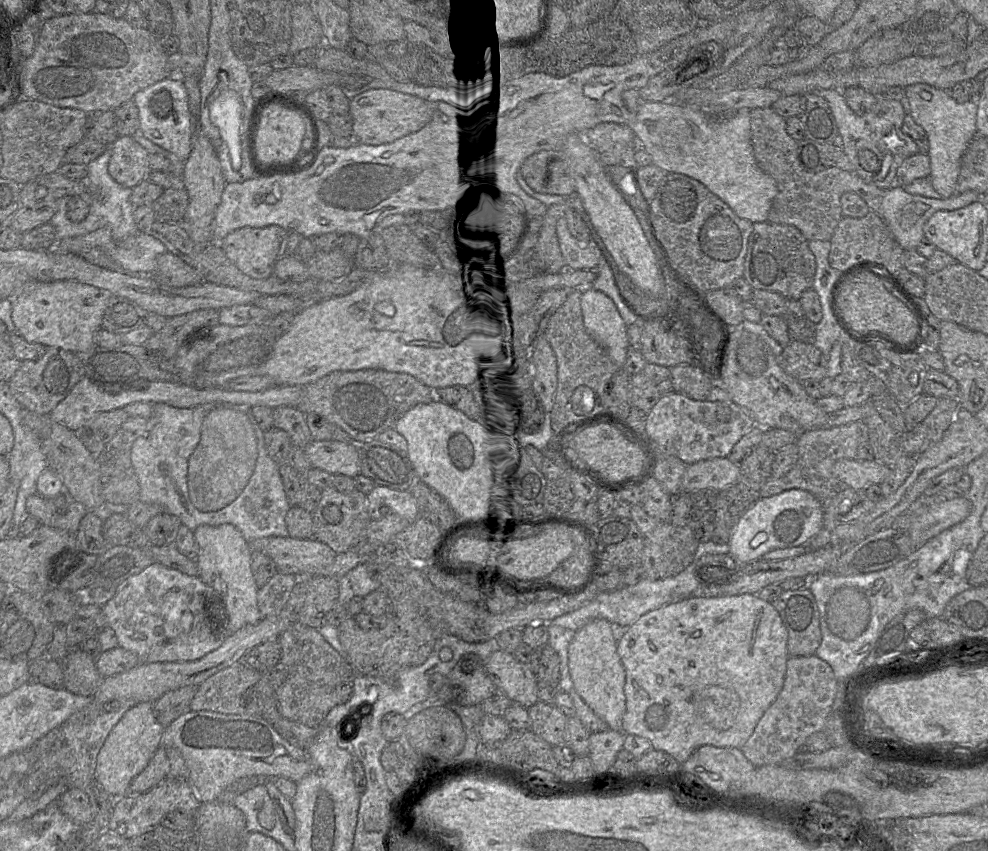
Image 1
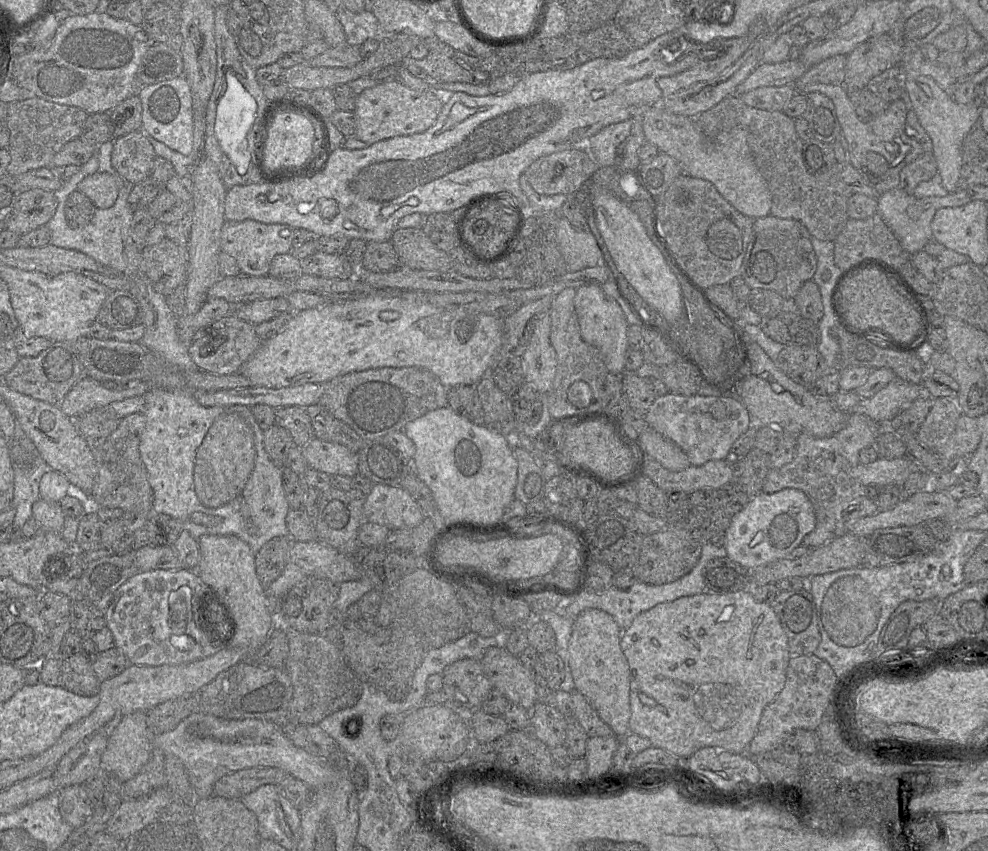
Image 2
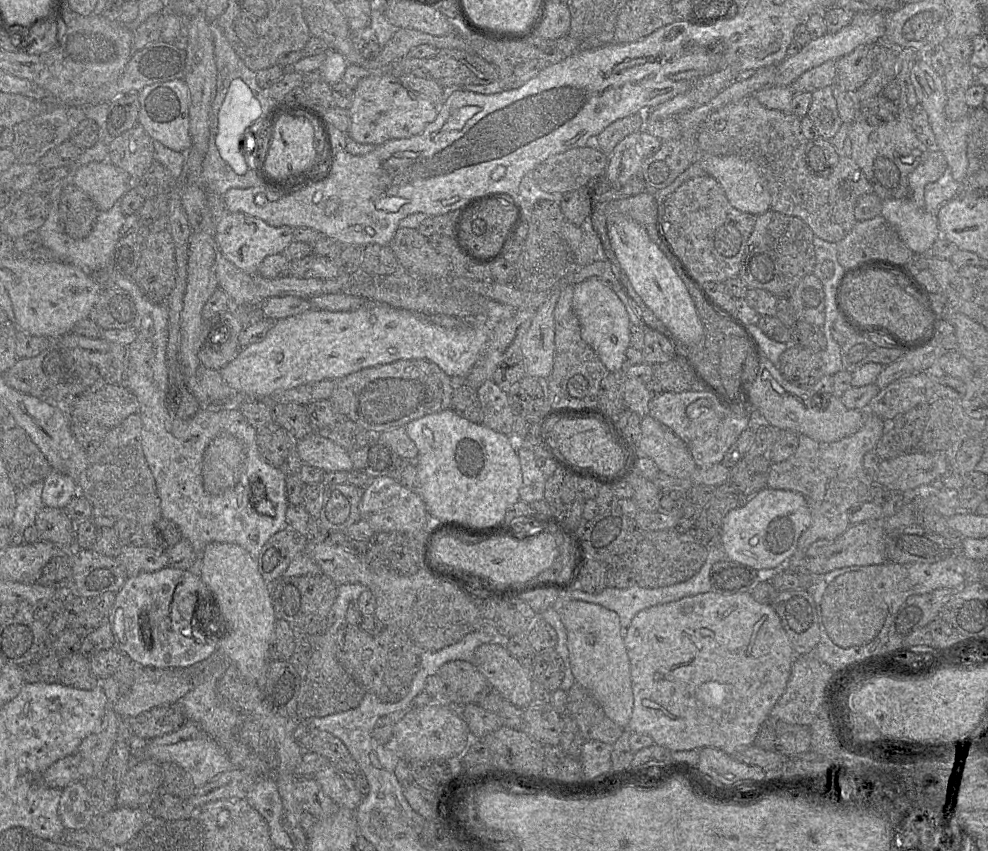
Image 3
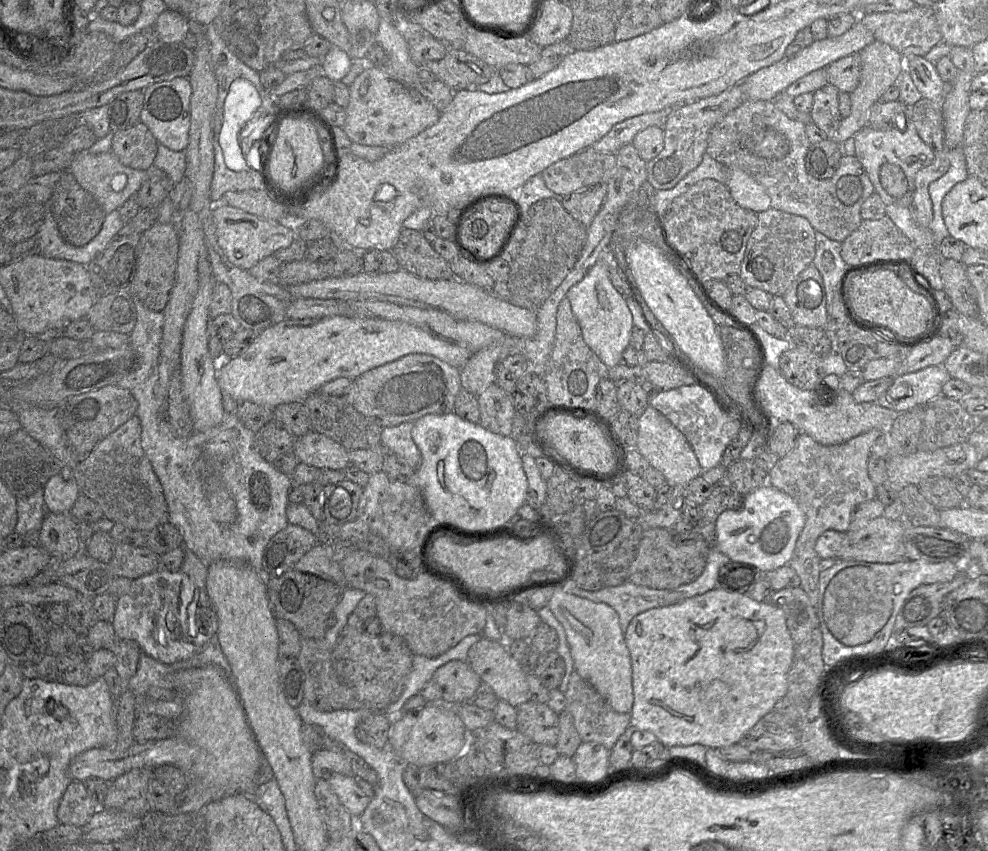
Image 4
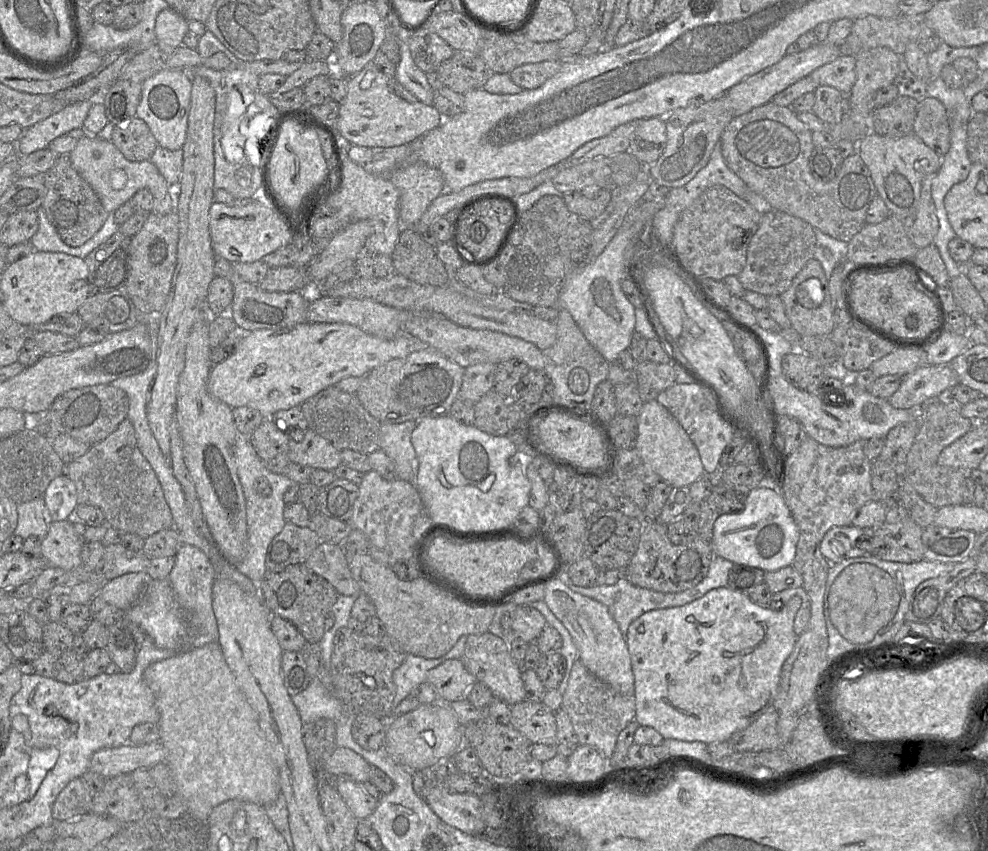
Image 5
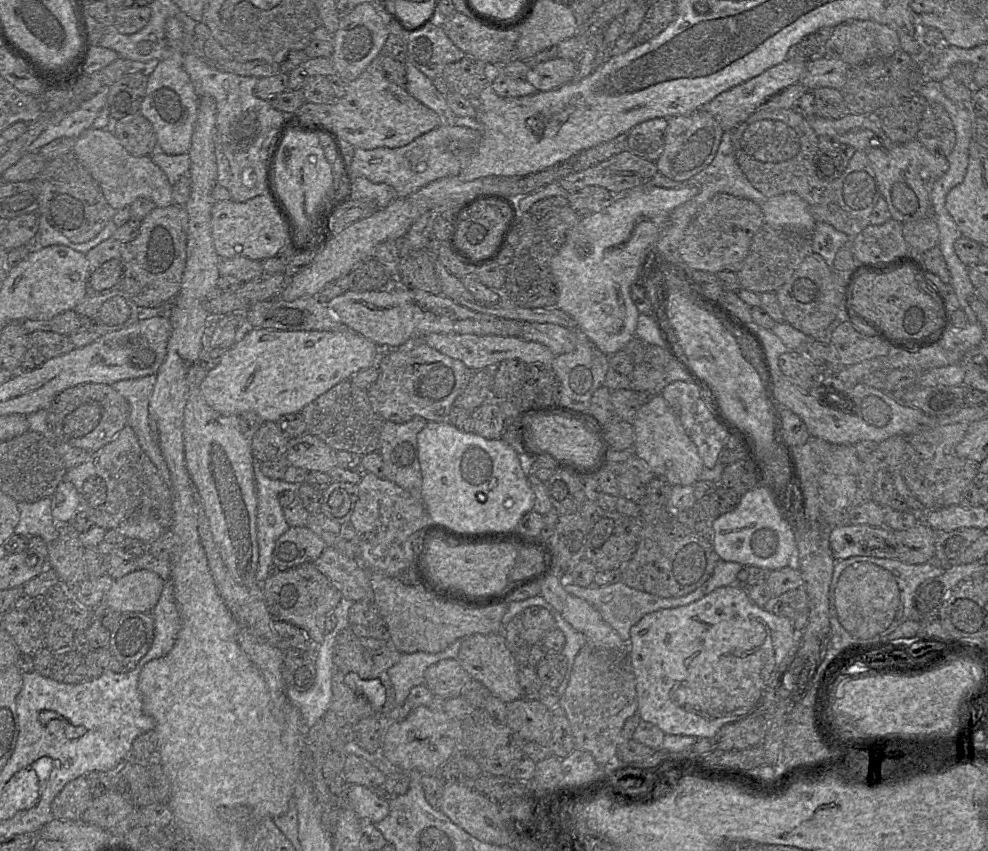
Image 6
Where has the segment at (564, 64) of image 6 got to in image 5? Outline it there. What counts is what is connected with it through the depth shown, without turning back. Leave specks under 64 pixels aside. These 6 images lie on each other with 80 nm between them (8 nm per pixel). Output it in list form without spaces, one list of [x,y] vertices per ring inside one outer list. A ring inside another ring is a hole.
[[[549,60],[534,64],[525,64],[513,69],[509,76],[523,90],[540,87],[561,69],[561,61]]]

